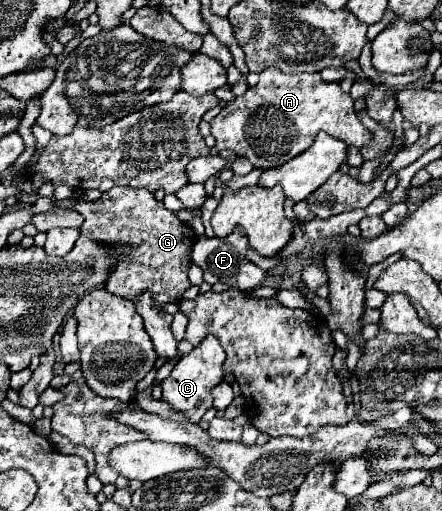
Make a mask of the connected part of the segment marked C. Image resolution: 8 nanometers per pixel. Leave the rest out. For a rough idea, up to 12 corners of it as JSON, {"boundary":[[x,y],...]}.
{"boundary":[[207,337],[161,383],[163,401],[199,423],[223,383],[225,351]]}

